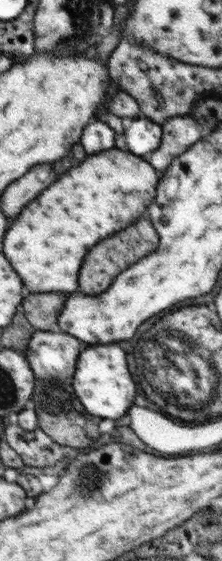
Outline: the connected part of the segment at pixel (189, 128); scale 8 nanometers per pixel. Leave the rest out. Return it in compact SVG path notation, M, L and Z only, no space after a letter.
M191 114L167 119L162 124L161 144L147 156L149 164L162 173L172 160L183 154L190 146L202 138L202 126Z

